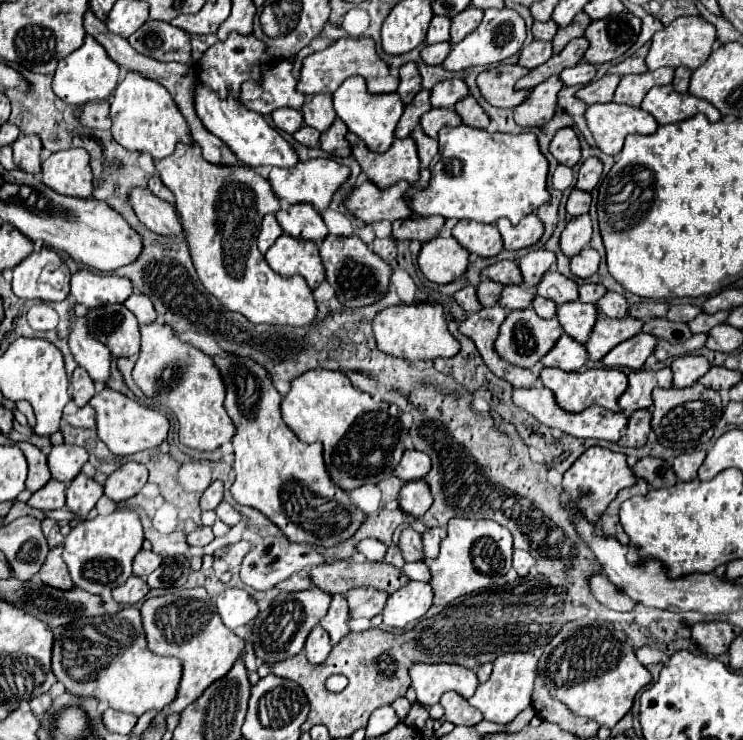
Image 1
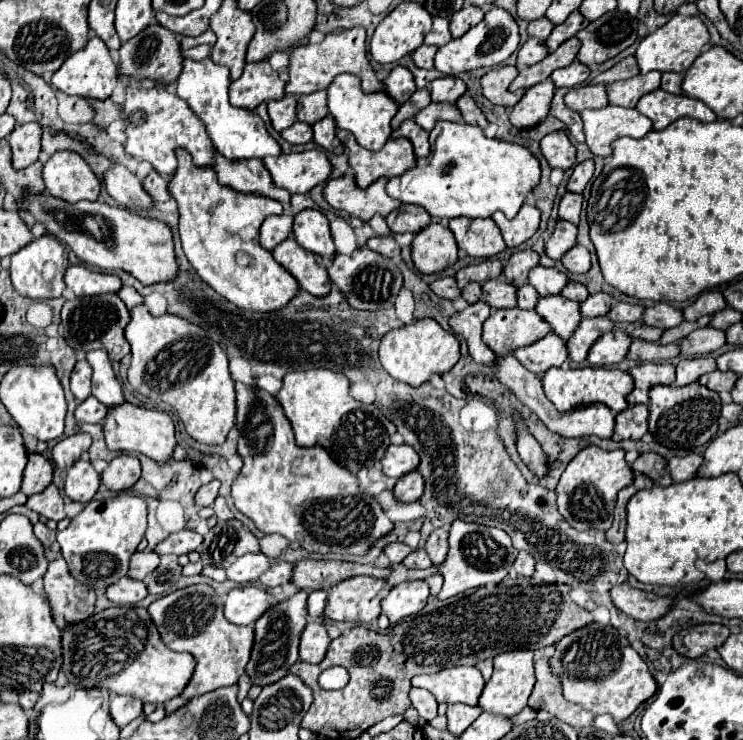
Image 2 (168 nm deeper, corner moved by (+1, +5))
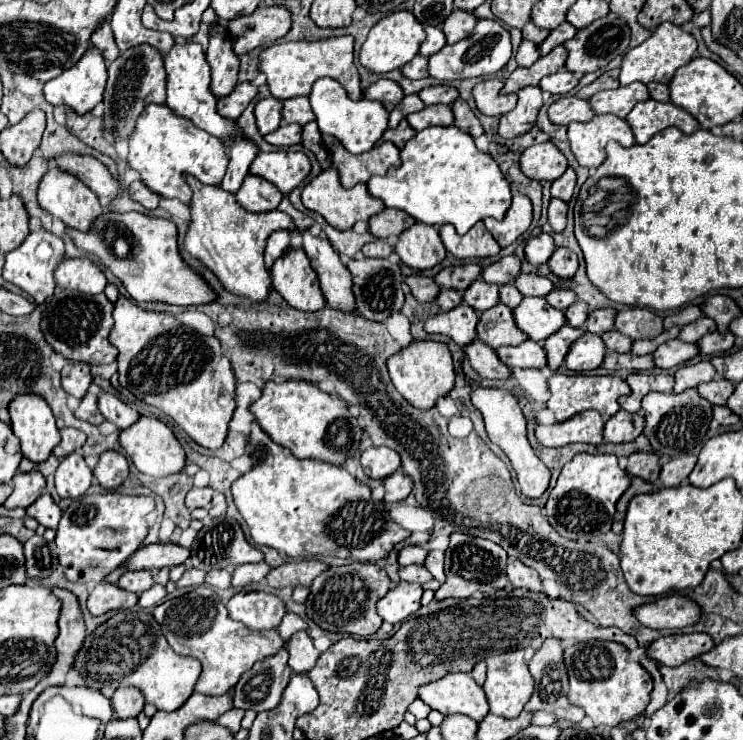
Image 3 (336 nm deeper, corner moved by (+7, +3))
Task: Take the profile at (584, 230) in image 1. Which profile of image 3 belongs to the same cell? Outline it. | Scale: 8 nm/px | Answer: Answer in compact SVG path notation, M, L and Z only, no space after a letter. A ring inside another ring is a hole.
M539 234L525 244L525 258L533 266L541 266L547 262L547 258L551 258L553 250L555 250L553 238L549 234Z

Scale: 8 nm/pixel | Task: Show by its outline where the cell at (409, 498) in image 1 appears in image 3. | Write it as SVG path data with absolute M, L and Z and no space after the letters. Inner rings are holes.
M397 470L383 480L383 488L385 488L385 502L399 502L411 494L413 480L403 470Z

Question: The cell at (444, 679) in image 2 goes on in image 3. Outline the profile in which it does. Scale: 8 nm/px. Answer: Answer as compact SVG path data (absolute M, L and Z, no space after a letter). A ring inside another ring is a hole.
M447 674L439 682L419 688L419 698L443 716L465 714L481 722L489 714L485 692L471 674Z

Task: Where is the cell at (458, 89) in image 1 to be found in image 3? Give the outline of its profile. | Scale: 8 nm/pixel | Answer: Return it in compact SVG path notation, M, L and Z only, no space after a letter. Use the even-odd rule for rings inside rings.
M431 86L431 88L423 88L419 92L419 98L423 100L423 104L431 106L431 104L453 104L459 98L459 92L453 86Z

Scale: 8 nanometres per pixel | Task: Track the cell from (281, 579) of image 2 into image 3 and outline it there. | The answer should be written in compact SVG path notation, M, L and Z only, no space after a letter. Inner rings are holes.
M265 562L235 566L233 572L231 572L231 586L233 586L233 588L243 588L243 586L261 582L261 580L267 576L269 570L271 570L271 568L269 568Z

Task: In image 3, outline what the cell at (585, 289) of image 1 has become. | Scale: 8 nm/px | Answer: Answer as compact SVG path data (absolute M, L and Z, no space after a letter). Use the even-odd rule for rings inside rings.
M555 288L555 290L551 290L551 294L545 296L545 300L547 300L553 308L557 308L557 310L567 310L567 308L577 300L577 296L575 296L571 290Z

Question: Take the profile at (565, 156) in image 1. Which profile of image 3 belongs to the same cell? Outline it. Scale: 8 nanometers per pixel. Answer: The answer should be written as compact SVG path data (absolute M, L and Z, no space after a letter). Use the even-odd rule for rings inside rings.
M543 142L527 148L521 154L519 168L531 180L553 182L567 170L567 160L553 142Z

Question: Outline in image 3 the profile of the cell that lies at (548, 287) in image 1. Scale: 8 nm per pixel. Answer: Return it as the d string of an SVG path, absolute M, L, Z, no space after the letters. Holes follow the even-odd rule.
M519 274L515 286L523 296L541 296L541 298L553 290L551 280L539 274Z

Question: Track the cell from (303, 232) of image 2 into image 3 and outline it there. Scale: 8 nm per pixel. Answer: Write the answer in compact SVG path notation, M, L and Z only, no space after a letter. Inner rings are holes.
M303 232L303 250L311 258L311 266L319 276L321 292L329 308L335 308L343 314L357 314L355 296L353 296L353 276L347 272L347 266L341 264L339 254L327 240Z

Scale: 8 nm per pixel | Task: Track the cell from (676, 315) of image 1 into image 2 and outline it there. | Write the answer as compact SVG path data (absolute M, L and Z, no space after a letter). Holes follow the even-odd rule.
M659 302L659 304L645 310L643 322L649 326L657 326L657 328L667 330L667 328L673 328L683 322L683 312L679 308L673 308L667 302Z

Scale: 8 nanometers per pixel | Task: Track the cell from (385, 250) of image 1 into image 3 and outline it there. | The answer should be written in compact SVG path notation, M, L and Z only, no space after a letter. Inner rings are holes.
M375 240L375 242L363 246L363 256L365 258L389 258L391 252L393 252L393 248L387 246L383 240Z

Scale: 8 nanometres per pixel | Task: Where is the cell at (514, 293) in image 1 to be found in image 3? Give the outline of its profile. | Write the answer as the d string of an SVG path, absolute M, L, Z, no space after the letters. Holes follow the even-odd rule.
M475 280L465 292L463 302L475 308L477 312L485 312L499 302L499 290L495 284L487 284L483 280Z

